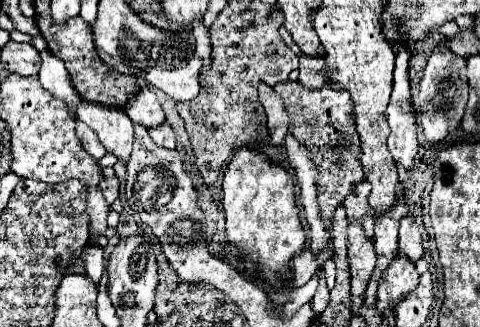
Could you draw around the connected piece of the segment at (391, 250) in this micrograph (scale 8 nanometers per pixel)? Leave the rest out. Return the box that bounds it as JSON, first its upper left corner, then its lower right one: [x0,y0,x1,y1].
[366,197,408,305]

